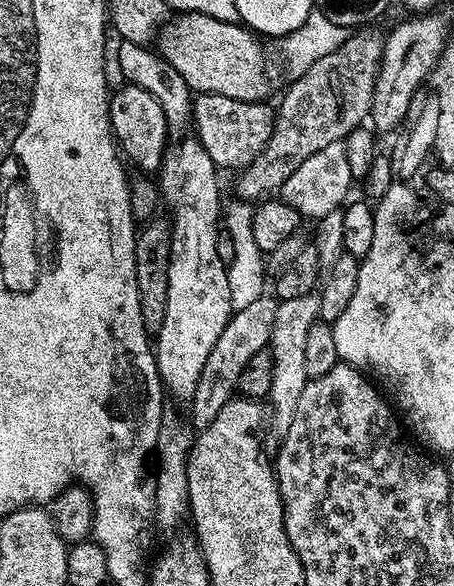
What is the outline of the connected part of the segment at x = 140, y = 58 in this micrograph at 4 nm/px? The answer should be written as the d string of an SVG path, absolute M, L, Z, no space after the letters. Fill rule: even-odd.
M128 40L122 41L119 48L119 72L126 83L141 86L141 90L149 90L153 98L157 98L157 106L165 110L167 123L167 149L157 173L157 187L162 199L171 207L169 219L171 222L171 257L169 258L169 302L165 310L165 322L161 322L161 330L153 340L153 351L159 376L163 387L183 402L190 401L197 378L201 378L201 369L205 367L205 358L209 358L209 350L221 338L221 330L231 320L233 311L229 298L229 278L227 265L223 264L217 254L217 236L221 229L221 204L219 208L219 176L213 158L205 154L201 142L195 136L191 119L193 93L191 88L173 70L169 62L160 56L158 51L142 44L134 44Z

